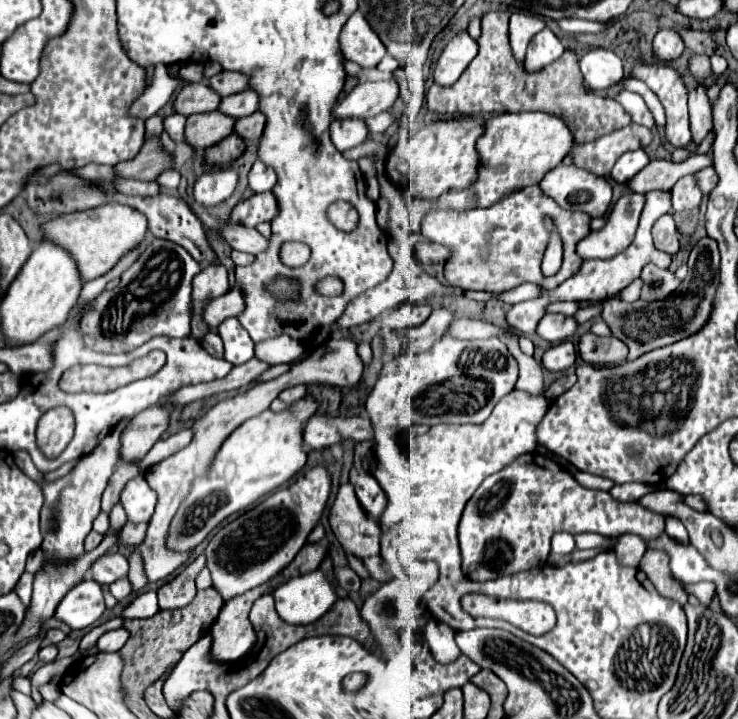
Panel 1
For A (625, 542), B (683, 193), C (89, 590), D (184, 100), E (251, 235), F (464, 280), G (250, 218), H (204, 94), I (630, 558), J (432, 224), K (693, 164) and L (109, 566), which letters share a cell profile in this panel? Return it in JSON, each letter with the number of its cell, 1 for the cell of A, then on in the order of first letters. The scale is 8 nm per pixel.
{"A":1,"B":2,"C":3,"D":4,"E":5,"F":6,"G":7,"H":4,"I":1,"J":6,"K":8,"L":9}

